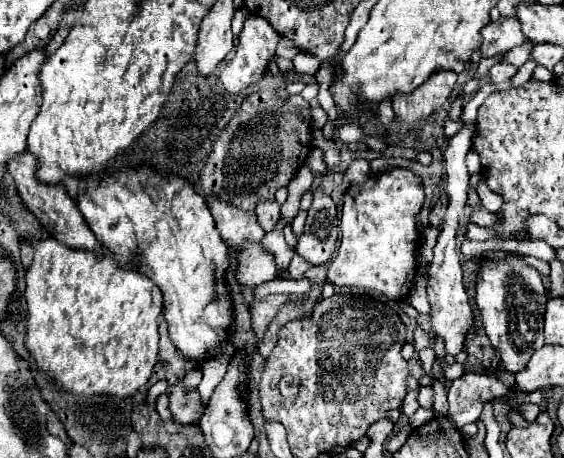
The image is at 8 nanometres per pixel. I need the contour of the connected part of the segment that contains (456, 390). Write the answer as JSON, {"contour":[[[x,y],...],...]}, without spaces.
{"contour":[[[464,372],[460,378],[456,378],[448,390],[448,418],[456,428],[462,428],[464,424],[476,422],[482,414],[482,406],[486,402],[492,402],[494,398],[505,396],[516,397],[519,403],[531,403],[540,405],[544,401],[543,394],[536,391],[530,395],[517,394],[514,388],[508,388],[488,374],[478,372]]]}

